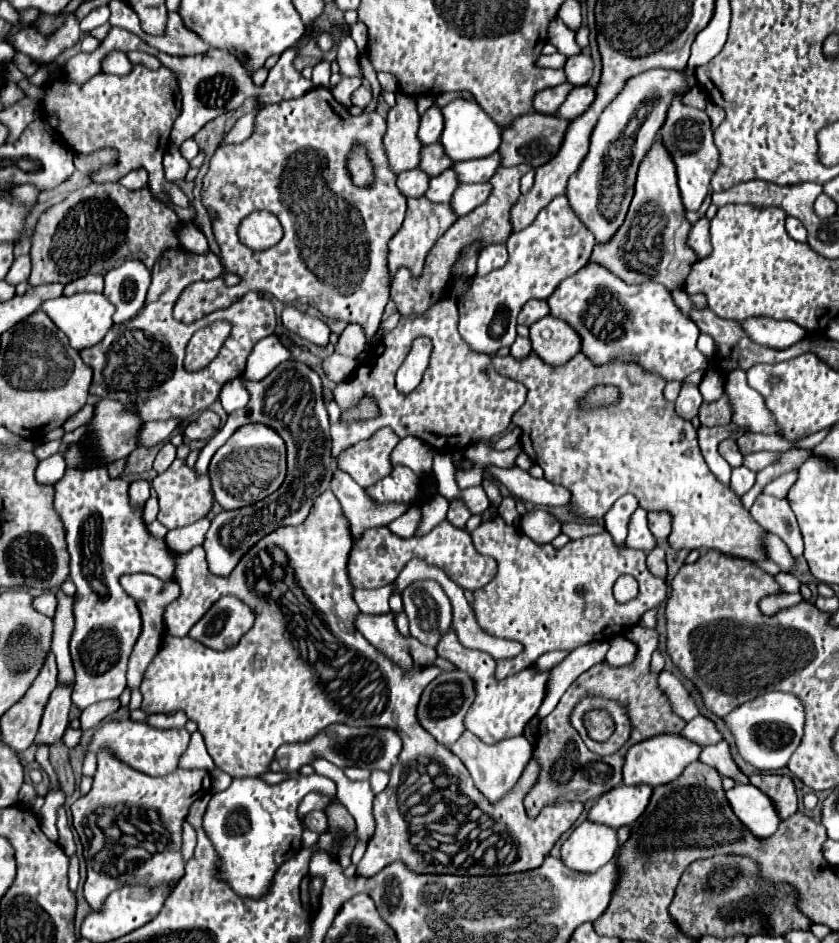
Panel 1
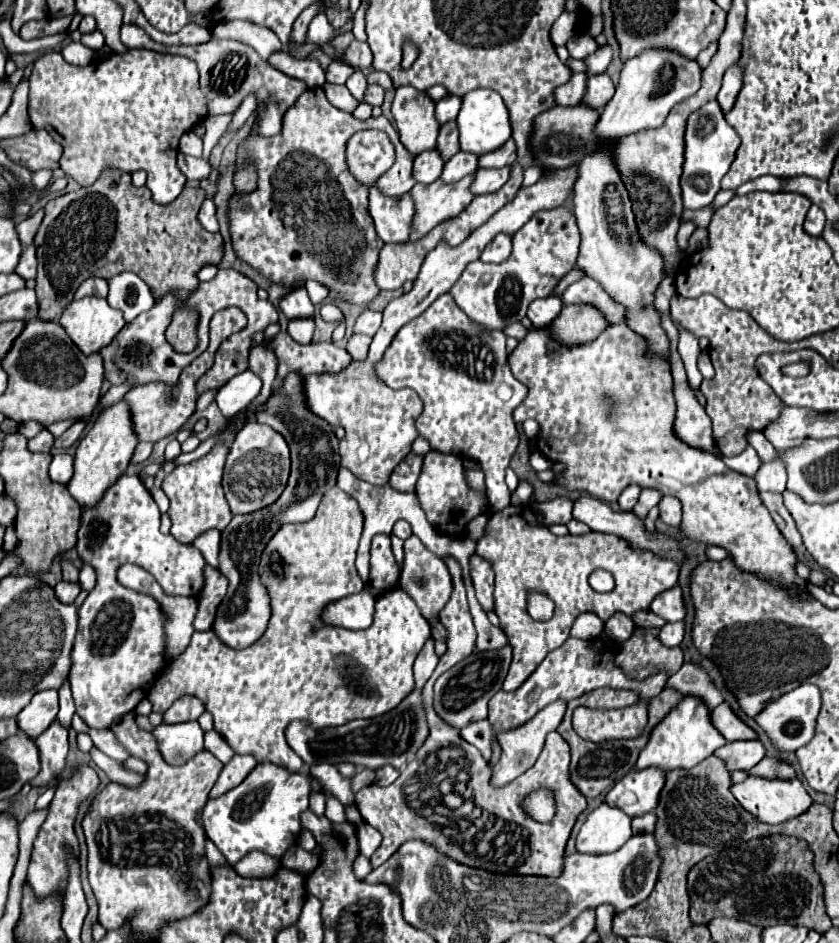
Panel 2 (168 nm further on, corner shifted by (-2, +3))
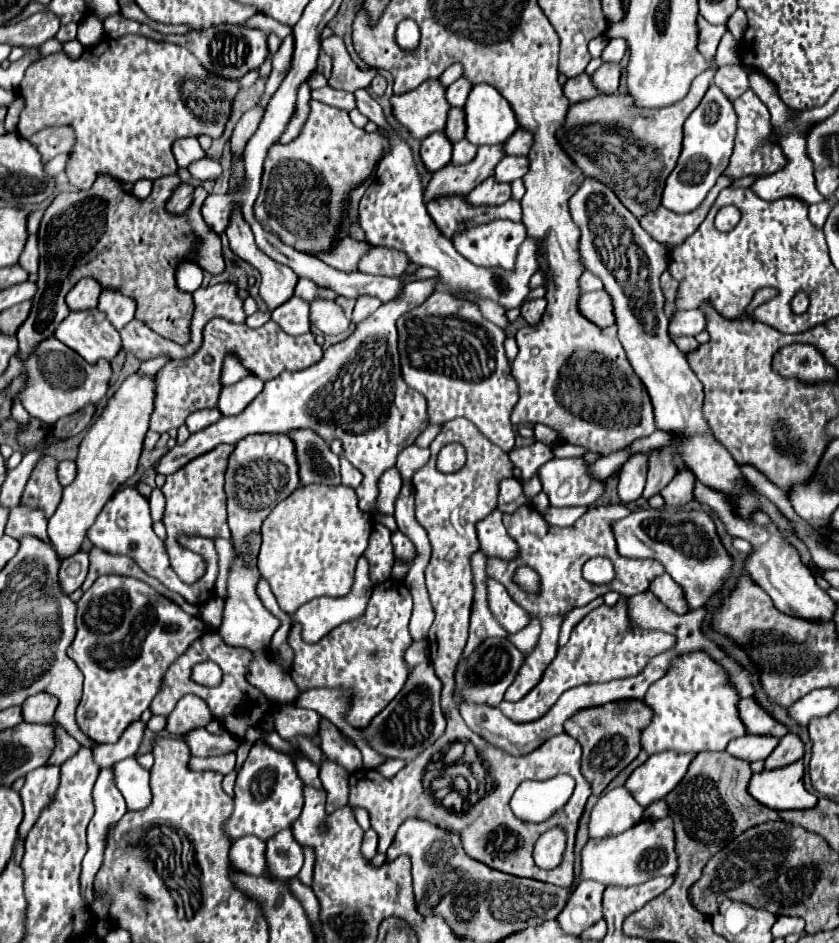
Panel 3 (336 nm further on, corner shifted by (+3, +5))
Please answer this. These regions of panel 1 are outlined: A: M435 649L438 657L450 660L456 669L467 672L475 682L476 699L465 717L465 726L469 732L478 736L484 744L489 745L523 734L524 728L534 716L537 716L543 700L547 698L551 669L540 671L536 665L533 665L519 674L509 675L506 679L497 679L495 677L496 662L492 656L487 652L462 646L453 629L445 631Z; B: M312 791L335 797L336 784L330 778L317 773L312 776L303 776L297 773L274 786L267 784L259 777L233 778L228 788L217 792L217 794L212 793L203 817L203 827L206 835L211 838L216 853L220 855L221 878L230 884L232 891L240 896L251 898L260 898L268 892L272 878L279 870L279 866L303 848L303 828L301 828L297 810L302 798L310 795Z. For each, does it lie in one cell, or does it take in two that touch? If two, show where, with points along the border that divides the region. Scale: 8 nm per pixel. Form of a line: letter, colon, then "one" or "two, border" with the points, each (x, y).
A: one
B: one

